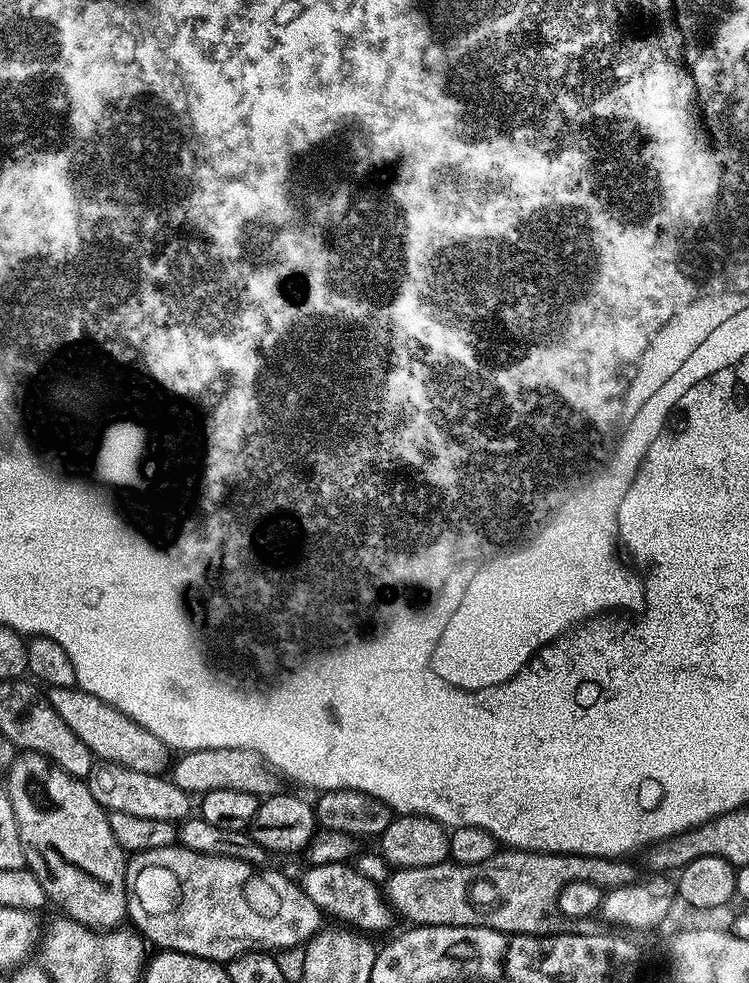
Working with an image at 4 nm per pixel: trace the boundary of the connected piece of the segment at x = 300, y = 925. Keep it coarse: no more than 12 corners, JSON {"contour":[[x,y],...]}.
{"contour":[[179,846],[127,861],[131,927],[227,962],[322,913],[280,872]]}

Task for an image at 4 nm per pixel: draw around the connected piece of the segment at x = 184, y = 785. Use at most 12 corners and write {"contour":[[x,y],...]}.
{"contour":[[253,748],[177,757],[170,779],[189,794],[246,790],[267,798],[281,777]]}

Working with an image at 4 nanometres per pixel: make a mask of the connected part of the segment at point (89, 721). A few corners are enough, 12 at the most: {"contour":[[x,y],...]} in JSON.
{"contour":[[48,688],[97,761],[151,776],[165,744],[99,695]]}

